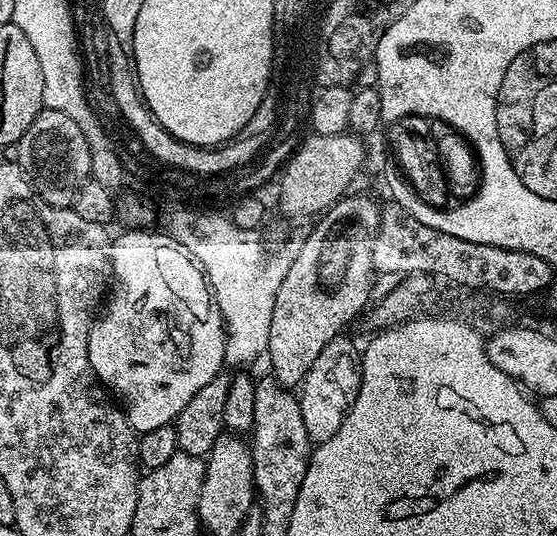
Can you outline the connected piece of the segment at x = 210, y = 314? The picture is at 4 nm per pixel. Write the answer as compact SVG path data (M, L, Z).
M125 229L118 239L116 236L112 240L113 296L110 297L105 312L102 315L100 312L99 317L94 318L87 341L91 369L119 400L129 418L129 424L137 433L170 426L183 405L187 405L187 401L191 401L191 397L195 397L203 385L222 374L227 338L225 325L221 322L221 311L213 300L201 264L169 234L161 232L160 235L157 231L149 230Z

